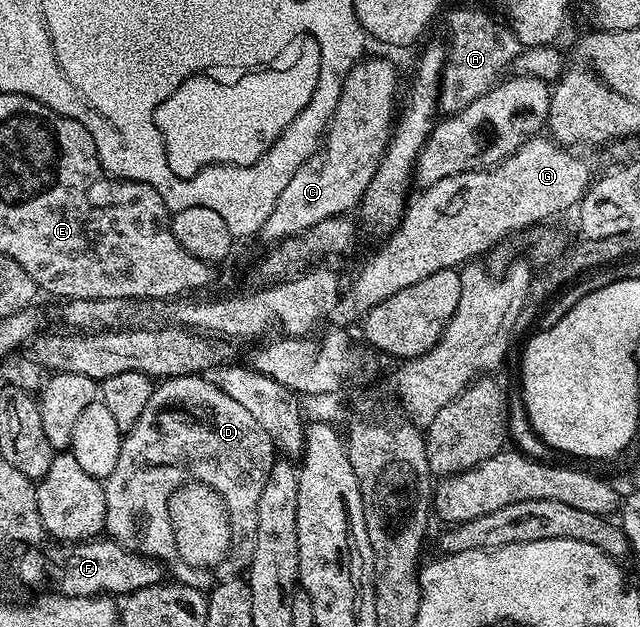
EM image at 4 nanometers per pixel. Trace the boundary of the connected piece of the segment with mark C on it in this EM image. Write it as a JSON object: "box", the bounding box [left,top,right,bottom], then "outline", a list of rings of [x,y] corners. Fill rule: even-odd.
{"box":[259,57,397,243],"outline":[[[368,57],[349,68],[338,107],[325,132],[324,143],[330,151],[324,165],[306,165],[294,173],[259,231],[261,239],[279,243],[312,229],[326,218],[343,216],[359,206],[391,137],[397,83],[395,67],[384,59]]]}

